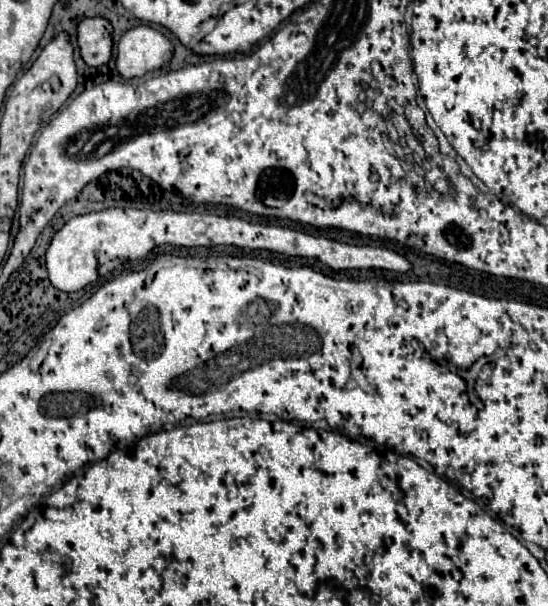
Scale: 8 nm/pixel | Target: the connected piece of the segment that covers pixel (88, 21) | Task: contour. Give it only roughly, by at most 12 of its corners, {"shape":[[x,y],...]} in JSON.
{"shape":[[105,18],[77,24],[77,46],[87,66],[111,58],[111,24]]}

